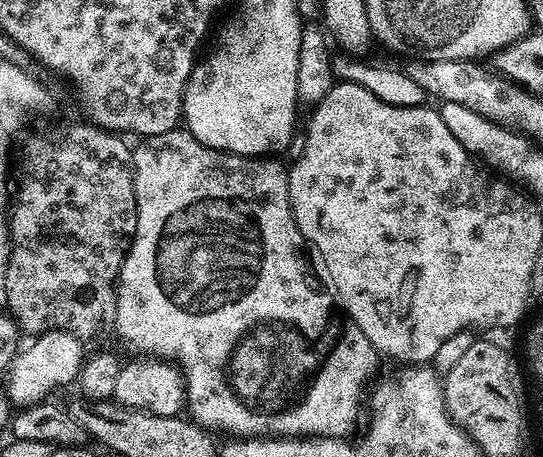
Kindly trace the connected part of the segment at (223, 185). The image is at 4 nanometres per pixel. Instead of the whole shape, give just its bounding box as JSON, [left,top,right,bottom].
[115,126,379,438]

